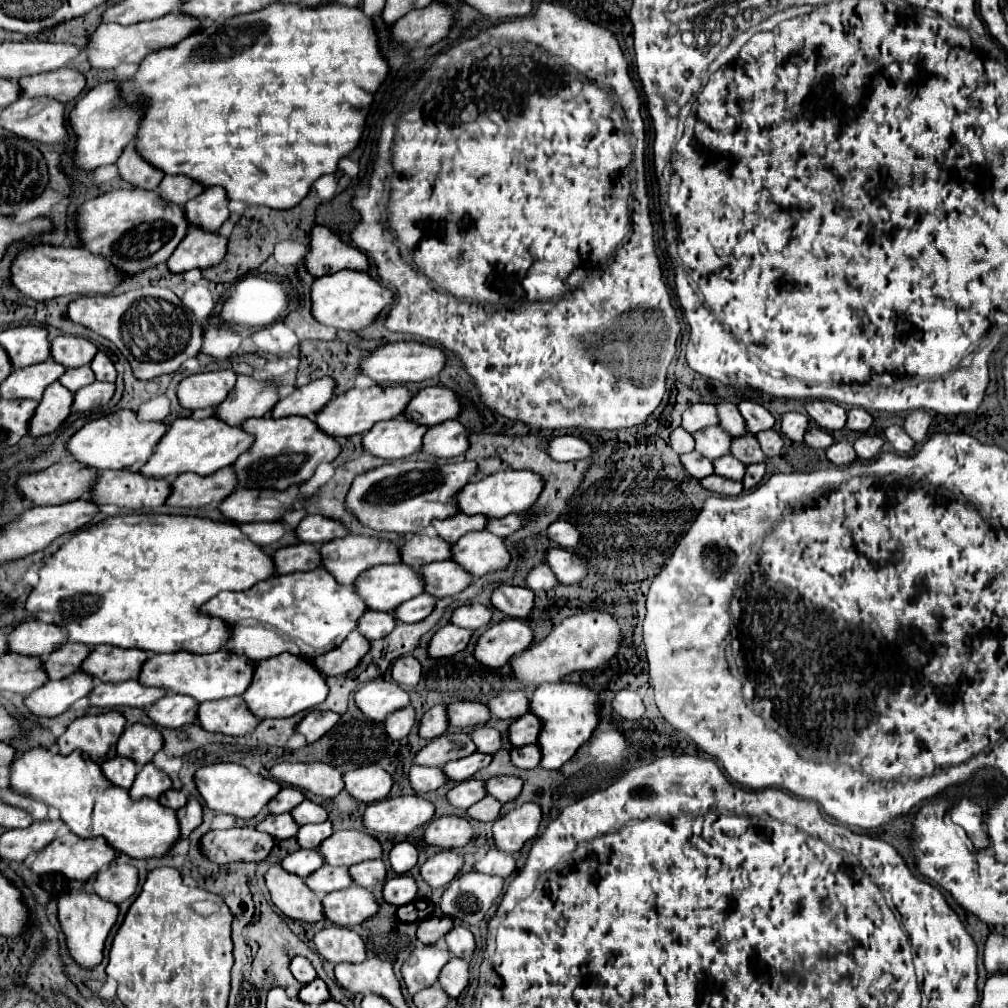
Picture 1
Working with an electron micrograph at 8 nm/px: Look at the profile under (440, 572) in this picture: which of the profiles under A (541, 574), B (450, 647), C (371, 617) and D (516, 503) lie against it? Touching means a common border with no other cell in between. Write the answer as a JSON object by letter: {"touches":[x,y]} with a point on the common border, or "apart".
{"A":"apart","B":"apart","C":"apart","D":"apart"}

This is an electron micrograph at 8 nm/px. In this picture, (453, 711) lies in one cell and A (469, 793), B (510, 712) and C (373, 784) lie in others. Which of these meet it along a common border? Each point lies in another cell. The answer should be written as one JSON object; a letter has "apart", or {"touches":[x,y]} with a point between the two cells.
{"A":"apart","B":{"touches":[488,709]},"C":"apart"}

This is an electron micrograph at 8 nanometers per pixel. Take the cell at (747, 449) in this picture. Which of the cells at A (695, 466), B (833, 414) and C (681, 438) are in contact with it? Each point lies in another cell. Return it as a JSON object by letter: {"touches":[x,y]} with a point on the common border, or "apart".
{"A":"apart","B":"apart","C":"apart"}

